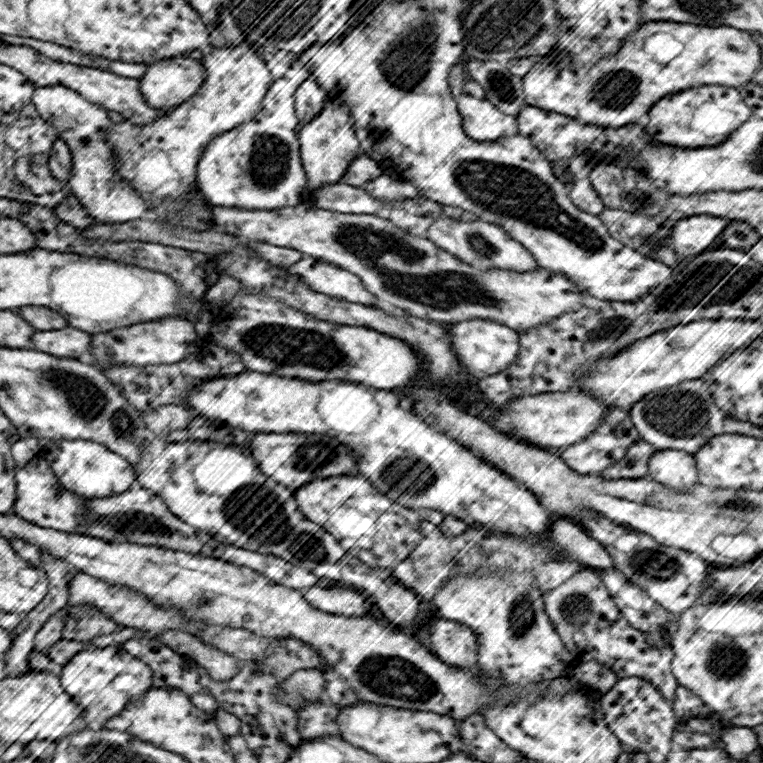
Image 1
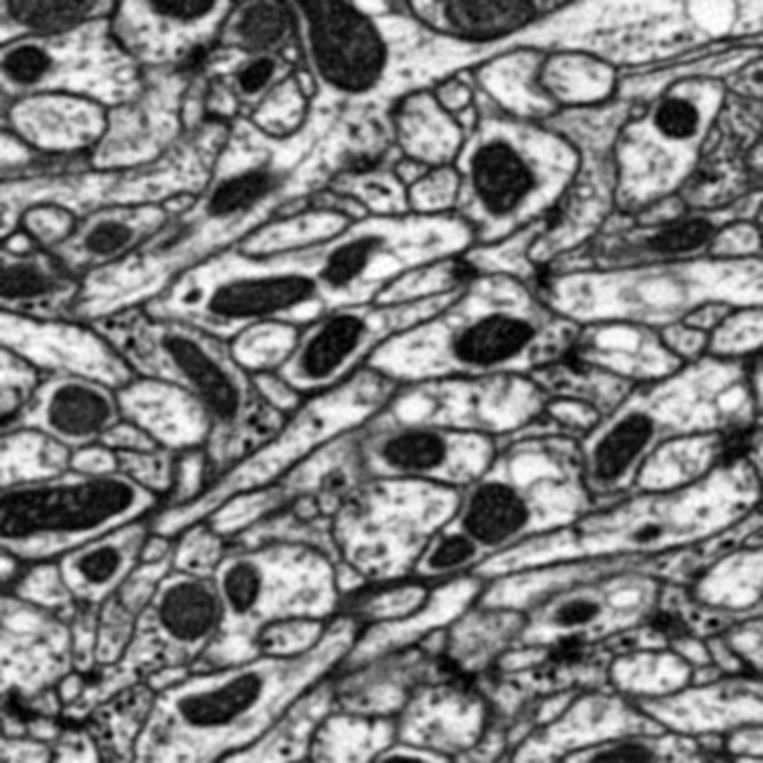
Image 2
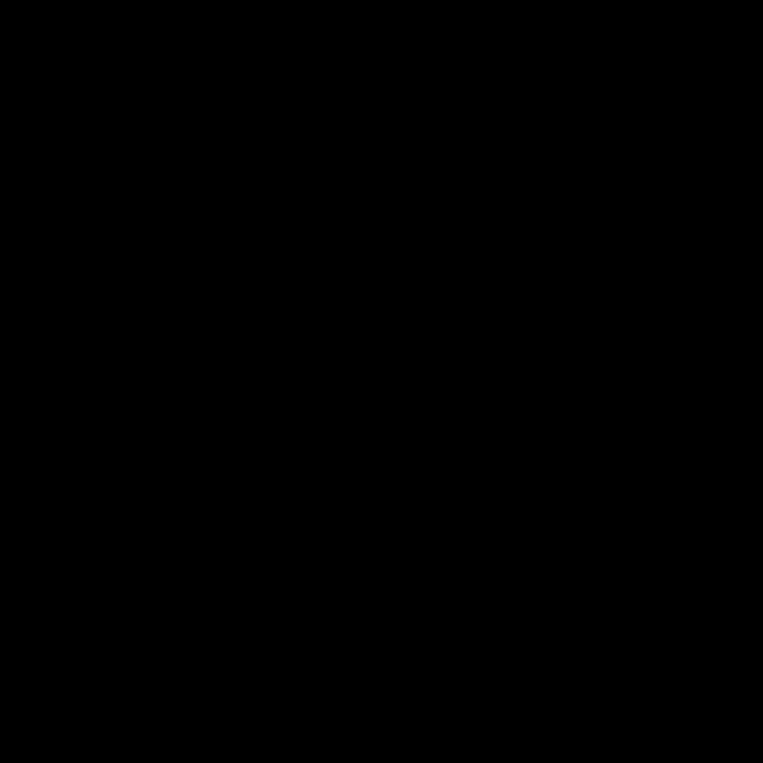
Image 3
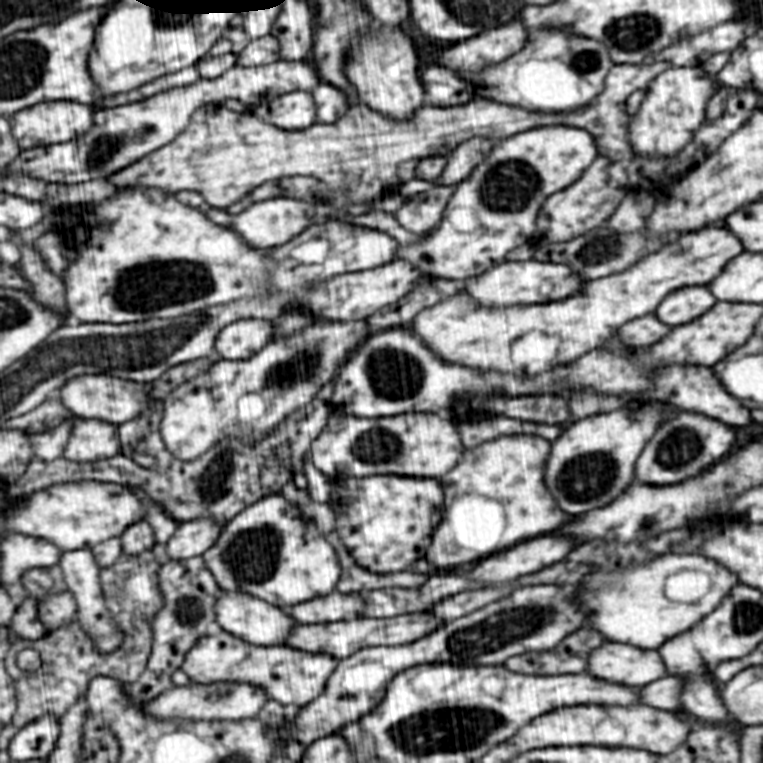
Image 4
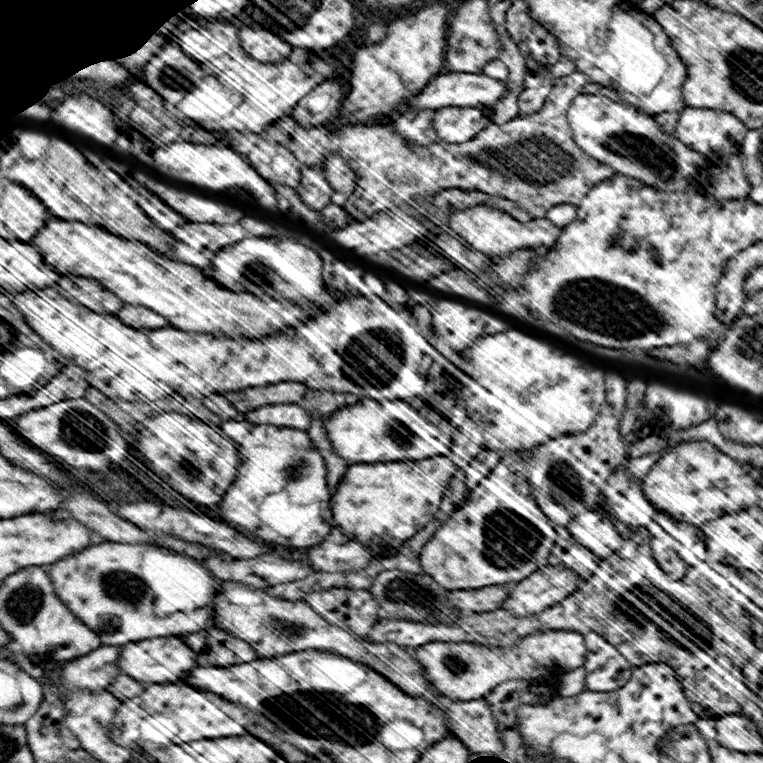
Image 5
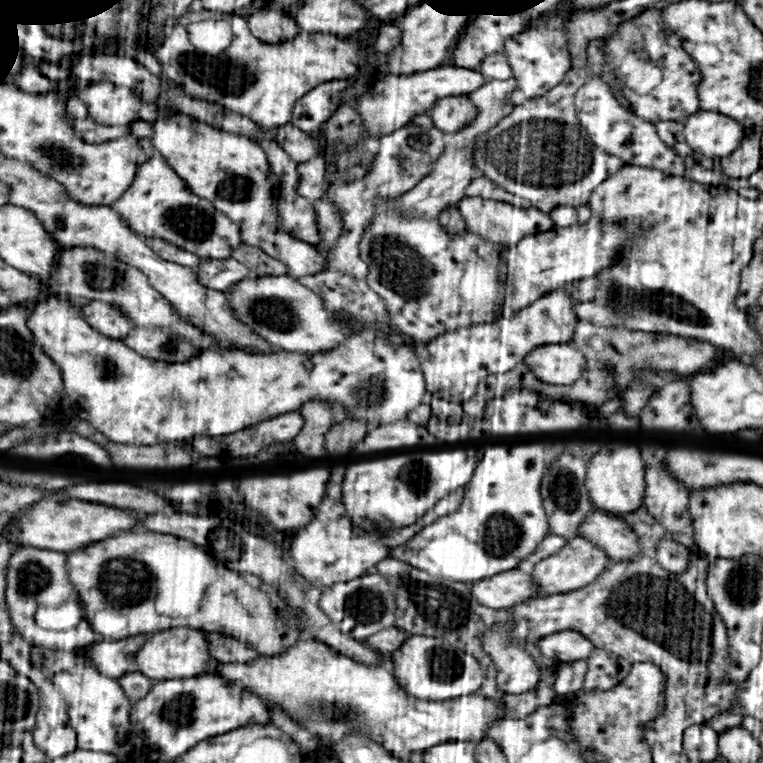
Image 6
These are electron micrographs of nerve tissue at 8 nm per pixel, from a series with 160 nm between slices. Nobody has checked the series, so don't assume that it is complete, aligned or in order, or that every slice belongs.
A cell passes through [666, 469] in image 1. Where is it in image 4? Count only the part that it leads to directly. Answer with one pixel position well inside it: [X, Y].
[91, 440]

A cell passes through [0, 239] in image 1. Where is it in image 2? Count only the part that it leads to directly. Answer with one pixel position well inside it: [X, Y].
[738, 239]

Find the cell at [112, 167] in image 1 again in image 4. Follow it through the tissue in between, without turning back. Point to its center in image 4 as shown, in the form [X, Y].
[672, 107]

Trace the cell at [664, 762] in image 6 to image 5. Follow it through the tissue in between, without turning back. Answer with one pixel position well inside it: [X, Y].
[698, 625]

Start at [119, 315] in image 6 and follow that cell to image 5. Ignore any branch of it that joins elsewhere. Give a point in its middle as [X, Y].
[89, 293]

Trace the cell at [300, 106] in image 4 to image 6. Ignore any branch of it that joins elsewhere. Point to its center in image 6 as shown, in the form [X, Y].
[454, 114]

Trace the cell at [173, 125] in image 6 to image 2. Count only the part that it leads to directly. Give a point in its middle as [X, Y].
[509, 173]

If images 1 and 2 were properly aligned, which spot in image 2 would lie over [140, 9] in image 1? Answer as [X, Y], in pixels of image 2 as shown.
[622, 9]

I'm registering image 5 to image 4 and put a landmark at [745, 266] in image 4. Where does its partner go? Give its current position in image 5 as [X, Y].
[20, 258]

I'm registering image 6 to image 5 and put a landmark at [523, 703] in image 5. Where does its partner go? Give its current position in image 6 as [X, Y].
[520, 698]

